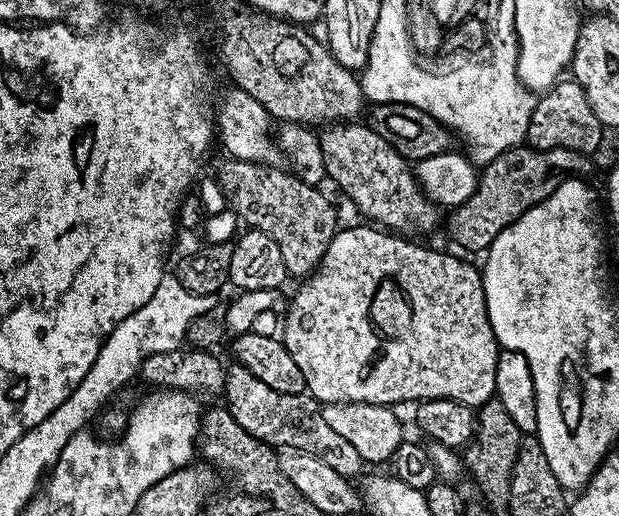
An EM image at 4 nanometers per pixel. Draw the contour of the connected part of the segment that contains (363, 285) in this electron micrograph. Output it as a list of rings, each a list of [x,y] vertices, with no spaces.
[[[364,225],[368,227],[348,227],[337,230],[336,236],[330,241],[330,245],[326,249],[326,253],[322,257],[322,261],[316,266],[315,271],[303,280],[304,283],[296,291],[296,296],[291,296],[290,302],[287,304],[286,314],[282,319],[282,342],[286,345],[286,349],[290,353],[290,357],[294,357],[294,362],[298,364],[298,369],[302,369],[302,377],[304,378],[304,386],[308,394],[312,395],[321,405],[326,403],[382,403],[385,405],[397,405],[396,403],[408,403],[411,399],[415,401],[423,401],[425,399],[452,399],[455,403],[464,403],[467,407],[479,409],[482,404],[488,402],[496,393],[494,385],[494,375],[496,366],[498,365],[498,357],[502,350],[499,343],[494,337],[494,329],[490,325],[490,317],[486,309],[486,297],[484,296],[484,280],[481,272],[476,271],[464,259],[459,259],[456,255],[447,255],[444,251],[435,251],[432,247],[423,247],[420,243],[411,243],[411,238],[401,237],[396,233],[389,233],[387,230],[381,229],[376,225]]]

